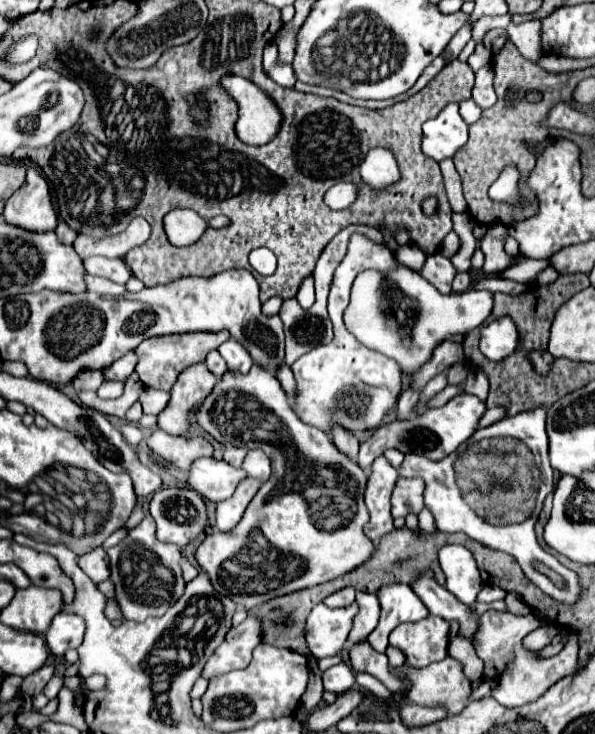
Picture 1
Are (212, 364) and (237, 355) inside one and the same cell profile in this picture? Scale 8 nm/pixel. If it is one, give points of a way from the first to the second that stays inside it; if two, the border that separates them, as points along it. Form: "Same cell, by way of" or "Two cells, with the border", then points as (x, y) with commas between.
Two cells, with the border (218, 349), (219, 354), (221, 354), (221, 356), (225, 359), (228, 369)

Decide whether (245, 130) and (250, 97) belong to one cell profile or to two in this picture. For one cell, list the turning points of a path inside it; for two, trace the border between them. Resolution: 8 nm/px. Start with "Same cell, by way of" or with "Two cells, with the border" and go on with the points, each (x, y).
Same cell, by way of (248, 114)

